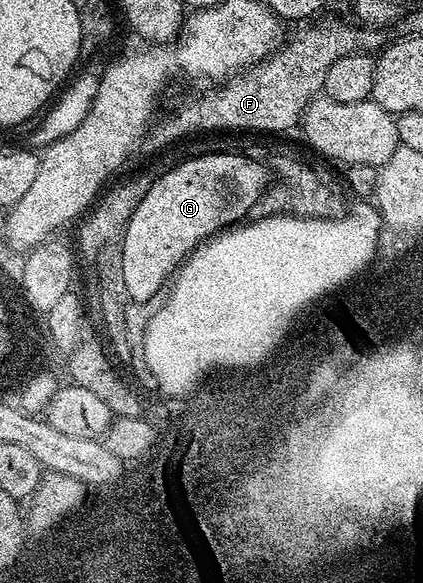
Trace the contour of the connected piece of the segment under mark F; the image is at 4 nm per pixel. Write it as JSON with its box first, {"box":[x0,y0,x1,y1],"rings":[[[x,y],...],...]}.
{"box":[149,19,385,147],"rings":[[[322,19],[300,26],[303,28],[292,39],[290,36],[274,55],[220,86],[223,88],[216,95],[207,95],[204,99],[181,108],[179,115],[171,115],[160,123],[158,120],[150,132],[149,143],[151,139],[153,146],[163,147],[182,135],[193,134],[194,131],[222,133],[221,131],[287,131],[290,127],[298,128],[307,106],[314,99],[320,98],[325,76],[336,61],[350,55],[378,52],[385,43],[382,30],[360,25],[355,21],[346,23],[343,19]]]}

